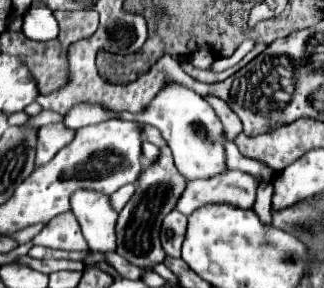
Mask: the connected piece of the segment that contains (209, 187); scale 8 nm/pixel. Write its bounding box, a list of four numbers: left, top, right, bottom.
[176,170,258,216]

